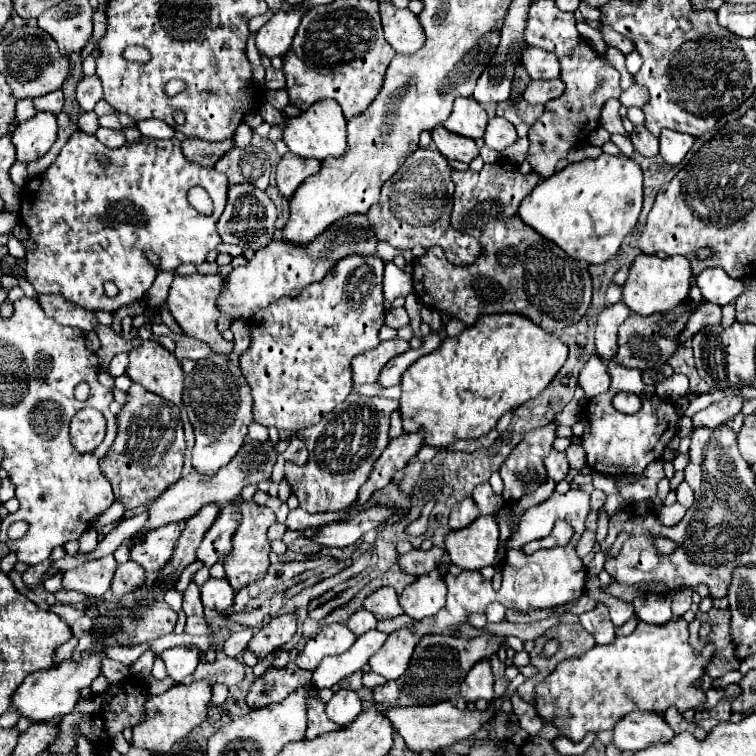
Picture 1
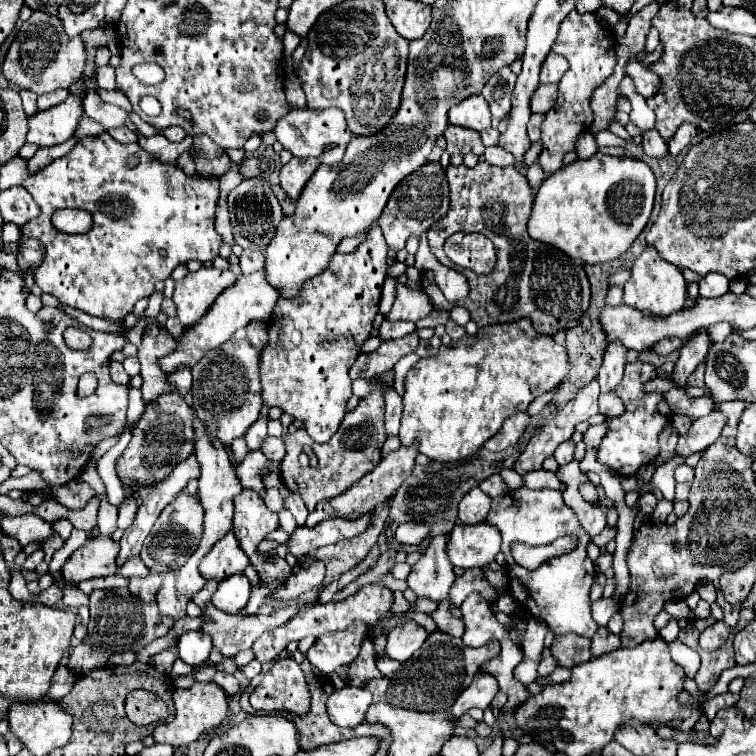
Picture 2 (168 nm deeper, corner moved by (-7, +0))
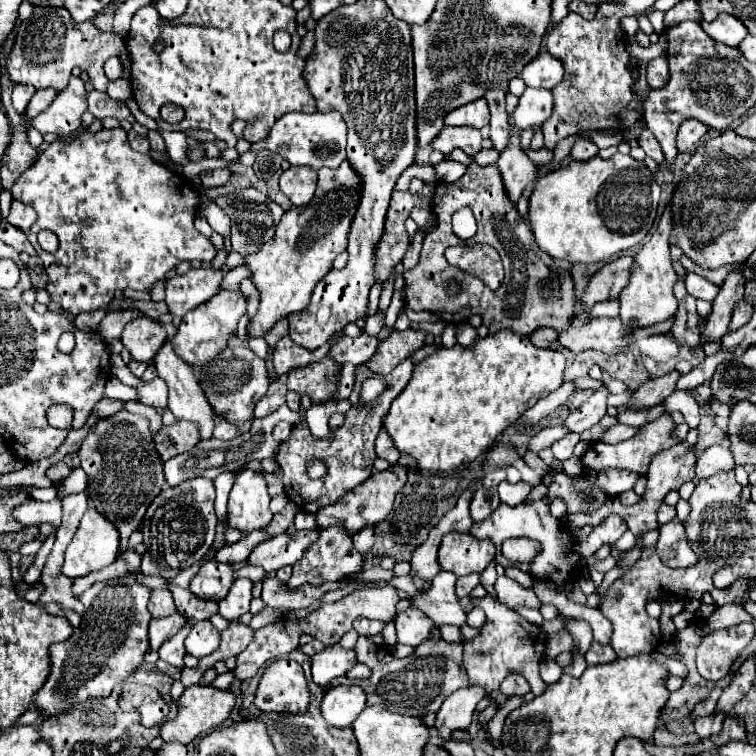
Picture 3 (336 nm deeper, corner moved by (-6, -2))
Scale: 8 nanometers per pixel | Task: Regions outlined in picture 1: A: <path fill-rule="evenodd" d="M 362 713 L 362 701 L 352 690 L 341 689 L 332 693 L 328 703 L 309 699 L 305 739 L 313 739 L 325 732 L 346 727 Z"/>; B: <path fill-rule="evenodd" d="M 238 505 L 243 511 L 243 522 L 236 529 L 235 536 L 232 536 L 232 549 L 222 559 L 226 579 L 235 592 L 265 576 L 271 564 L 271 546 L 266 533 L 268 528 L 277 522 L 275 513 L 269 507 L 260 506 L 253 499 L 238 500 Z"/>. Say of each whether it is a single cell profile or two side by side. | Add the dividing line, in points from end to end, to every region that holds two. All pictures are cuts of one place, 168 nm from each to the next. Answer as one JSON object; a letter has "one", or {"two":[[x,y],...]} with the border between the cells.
{"A":{"two":[[325,703],[325,715],[338,727]]},"B":"one"}

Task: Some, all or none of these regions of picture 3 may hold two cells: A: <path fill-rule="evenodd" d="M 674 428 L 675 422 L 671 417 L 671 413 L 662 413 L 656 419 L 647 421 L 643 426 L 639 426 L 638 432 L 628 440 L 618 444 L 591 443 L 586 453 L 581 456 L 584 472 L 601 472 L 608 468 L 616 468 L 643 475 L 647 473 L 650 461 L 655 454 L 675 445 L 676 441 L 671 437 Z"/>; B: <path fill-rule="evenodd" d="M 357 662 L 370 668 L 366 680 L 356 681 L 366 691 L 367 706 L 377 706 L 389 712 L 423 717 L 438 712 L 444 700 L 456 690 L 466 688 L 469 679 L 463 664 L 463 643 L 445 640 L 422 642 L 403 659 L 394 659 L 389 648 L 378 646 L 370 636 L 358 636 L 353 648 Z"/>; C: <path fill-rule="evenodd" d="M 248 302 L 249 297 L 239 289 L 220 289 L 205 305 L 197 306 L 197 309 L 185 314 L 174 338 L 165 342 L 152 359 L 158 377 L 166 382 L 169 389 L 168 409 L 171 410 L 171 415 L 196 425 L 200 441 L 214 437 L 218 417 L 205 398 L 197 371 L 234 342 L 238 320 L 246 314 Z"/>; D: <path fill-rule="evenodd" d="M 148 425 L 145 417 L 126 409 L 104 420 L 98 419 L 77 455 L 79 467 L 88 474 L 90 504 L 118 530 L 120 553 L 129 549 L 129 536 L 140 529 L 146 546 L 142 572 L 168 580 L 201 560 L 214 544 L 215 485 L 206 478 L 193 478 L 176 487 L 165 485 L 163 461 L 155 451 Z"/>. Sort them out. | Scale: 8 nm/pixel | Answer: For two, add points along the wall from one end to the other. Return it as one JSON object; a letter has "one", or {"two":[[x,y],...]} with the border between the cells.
{"A":"one","B":"one","C":{"two":[[168,340],[173,351],[196,371]]},"D":{"two":[[164,484],[161,491],[145,509],[140,522],[140,528]]}}

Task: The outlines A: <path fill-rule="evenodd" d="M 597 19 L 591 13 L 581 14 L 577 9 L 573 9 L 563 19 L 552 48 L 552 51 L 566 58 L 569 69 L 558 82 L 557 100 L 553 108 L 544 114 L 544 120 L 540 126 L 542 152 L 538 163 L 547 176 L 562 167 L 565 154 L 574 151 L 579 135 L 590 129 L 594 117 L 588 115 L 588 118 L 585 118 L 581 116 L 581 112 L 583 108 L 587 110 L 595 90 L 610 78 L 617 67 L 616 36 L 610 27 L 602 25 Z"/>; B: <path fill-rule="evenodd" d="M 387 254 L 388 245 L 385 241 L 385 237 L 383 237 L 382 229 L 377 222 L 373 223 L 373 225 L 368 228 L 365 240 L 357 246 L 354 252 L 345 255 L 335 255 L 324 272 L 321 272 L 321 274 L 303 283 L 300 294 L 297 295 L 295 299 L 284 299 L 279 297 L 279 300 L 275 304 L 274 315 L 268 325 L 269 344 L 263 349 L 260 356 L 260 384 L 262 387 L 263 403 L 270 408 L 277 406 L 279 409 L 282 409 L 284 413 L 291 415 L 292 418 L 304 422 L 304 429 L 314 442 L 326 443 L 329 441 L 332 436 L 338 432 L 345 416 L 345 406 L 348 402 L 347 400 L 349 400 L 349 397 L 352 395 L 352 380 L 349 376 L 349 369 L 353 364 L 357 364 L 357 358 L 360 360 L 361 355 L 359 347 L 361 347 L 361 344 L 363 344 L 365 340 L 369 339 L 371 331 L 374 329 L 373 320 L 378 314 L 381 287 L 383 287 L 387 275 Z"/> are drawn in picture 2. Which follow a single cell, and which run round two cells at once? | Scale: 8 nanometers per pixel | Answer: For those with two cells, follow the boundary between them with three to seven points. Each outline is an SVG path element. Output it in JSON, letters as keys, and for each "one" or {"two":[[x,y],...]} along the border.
{"A":"one","B":"one"}

